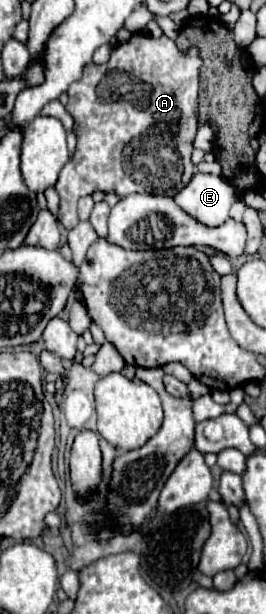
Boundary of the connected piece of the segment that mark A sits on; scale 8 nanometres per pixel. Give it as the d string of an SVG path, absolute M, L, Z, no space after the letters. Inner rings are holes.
M132 35L128 41L116 45L106 65L86 65L84 77L70 85L68 89L68 113L76 121L78 147L74 159L70 159L60 171L56 191L60 195L58 221L72 229L78 223L76 203L84 195L94 191L116 193L126 197L130 193L154 193L174 197L184 189L192 175L194 165L190 161L192 141L198 129L198 69L202 67L202 57L198 47L188 51L178 51L176 43L166 35L154 39L150 35ZM112 73L124 73L128 85L104 85Z

